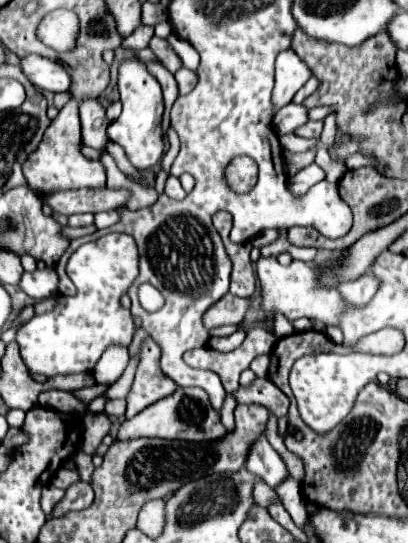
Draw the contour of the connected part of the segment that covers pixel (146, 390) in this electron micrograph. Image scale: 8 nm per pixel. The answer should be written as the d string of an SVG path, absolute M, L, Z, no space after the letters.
M146 339L132 389L126 397L126 419L134 417L138 411L156 403L160 397L174 393L176 389L176 383L170 381L170 377L166 377L160 369L160 347L152 339Z

